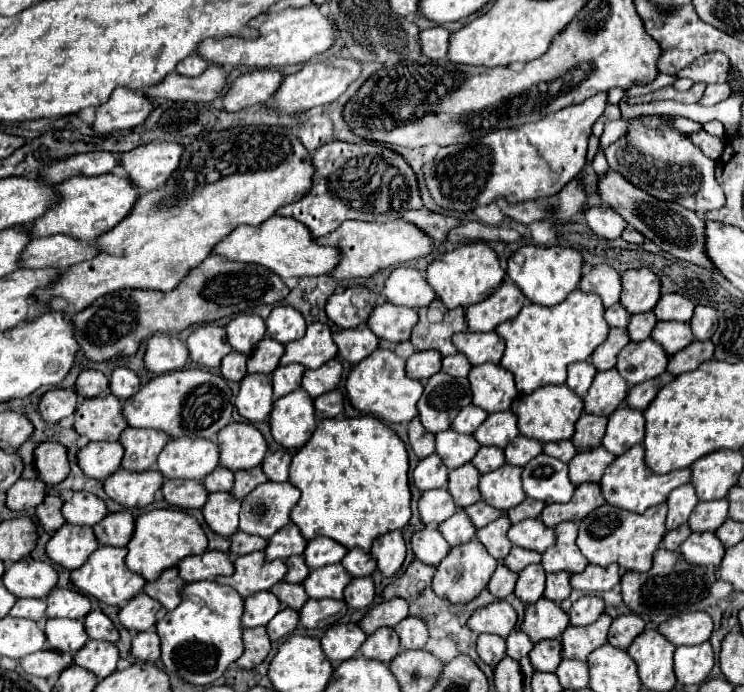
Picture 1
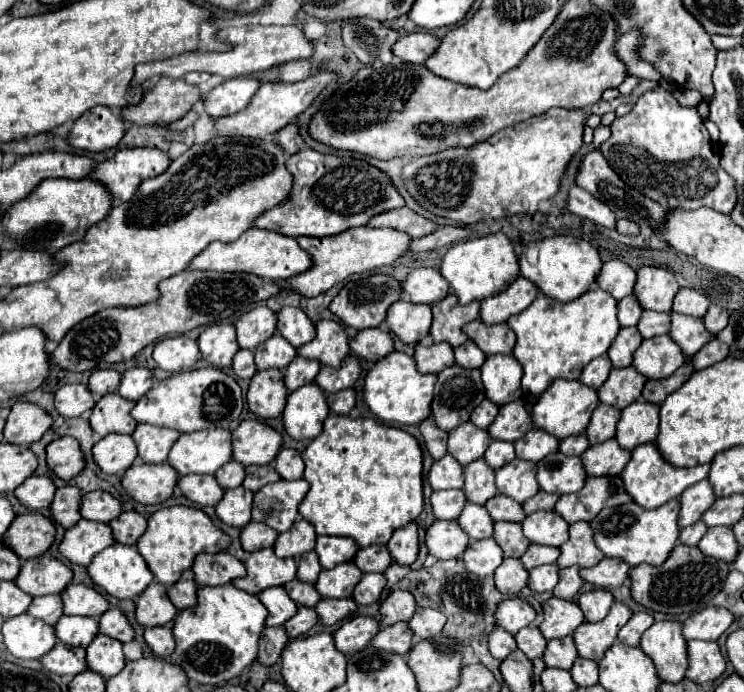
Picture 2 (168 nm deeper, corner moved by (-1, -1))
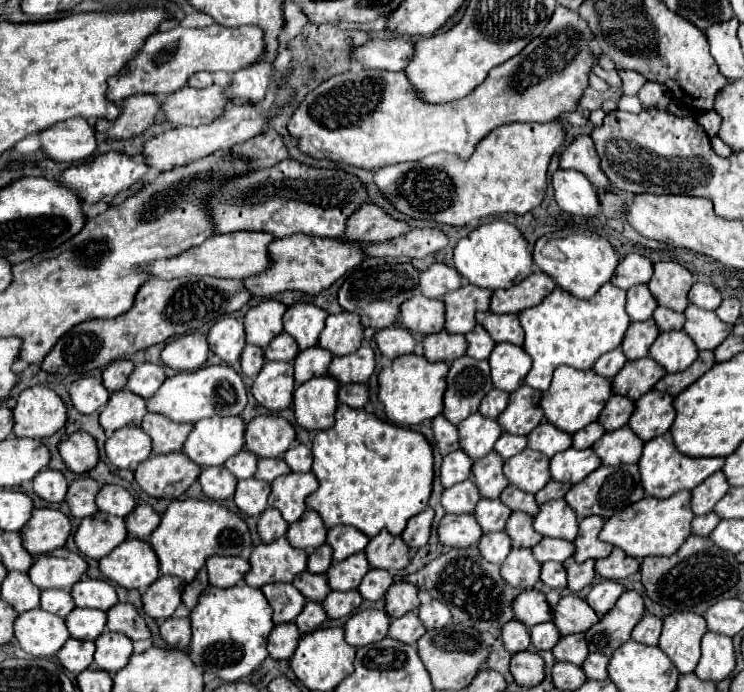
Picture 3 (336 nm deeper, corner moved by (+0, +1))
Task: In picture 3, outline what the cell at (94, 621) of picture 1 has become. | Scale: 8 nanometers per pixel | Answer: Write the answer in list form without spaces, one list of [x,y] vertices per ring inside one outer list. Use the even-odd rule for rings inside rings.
[[[116,604],[106,614],[108,614],[108,622],[106,622],[108,630],[126,634],[130,640],[140,640],[150,636],[142,616],[136,612],[132,604]]]

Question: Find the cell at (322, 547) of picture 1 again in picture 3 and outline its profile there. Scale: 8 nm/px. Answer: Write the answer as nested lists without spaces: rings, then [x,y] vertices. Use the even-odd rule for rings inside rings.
[[[334,526],[328,530],[326,536],[326,544],[332,546],[334,550],[334,560],[344,560],[352,554],[358,554],[366,548],[366,534],[362,534],[360,530],[354,530],[350,526]]]

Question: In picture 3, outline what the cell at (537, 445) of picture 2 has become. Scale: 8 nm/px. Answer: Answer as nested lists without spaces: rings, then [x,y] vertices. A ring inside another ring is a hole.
[[[542,422],[528,434],[528,448],[542,452],[548,458],[552,458],[554,454],[558,454],[570,446],[572,446],[570,434],[558,430],[556,426],[550,426],[548,422]]]

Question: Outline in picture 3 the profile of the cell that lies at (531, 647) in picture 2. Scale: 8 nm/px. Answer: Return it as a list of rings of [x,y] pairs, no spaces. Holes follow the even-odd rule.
[[[552,622],[546,624],[536,624],[534,628],[530,628],[530,638],[532,638],[532,650],[540,652],[540,650],[552,650],[560,638],[556,626]]]

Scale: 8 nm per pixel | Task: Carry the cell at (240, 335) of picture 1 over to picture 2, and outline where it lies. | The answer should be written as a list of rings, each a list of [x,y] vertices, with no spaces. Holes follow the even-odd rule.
[[[257,306],[243,314],[237,322],[237,342],[241,348],[253,350],[263,340],[271,338],[277,330],[277,314],[267,306]]]

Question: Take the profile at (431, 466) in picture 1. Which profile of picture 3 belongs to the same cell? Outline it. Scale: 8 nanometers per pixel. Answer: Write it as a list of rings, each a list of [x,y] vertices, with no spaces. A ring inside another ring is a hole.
[[[462,450],[450,452],[448,456],[444,456],[444,462],[440,466],[440,482],[444,488],[450,488],[470,478],[470,470],[472,470],[472,460]]]

